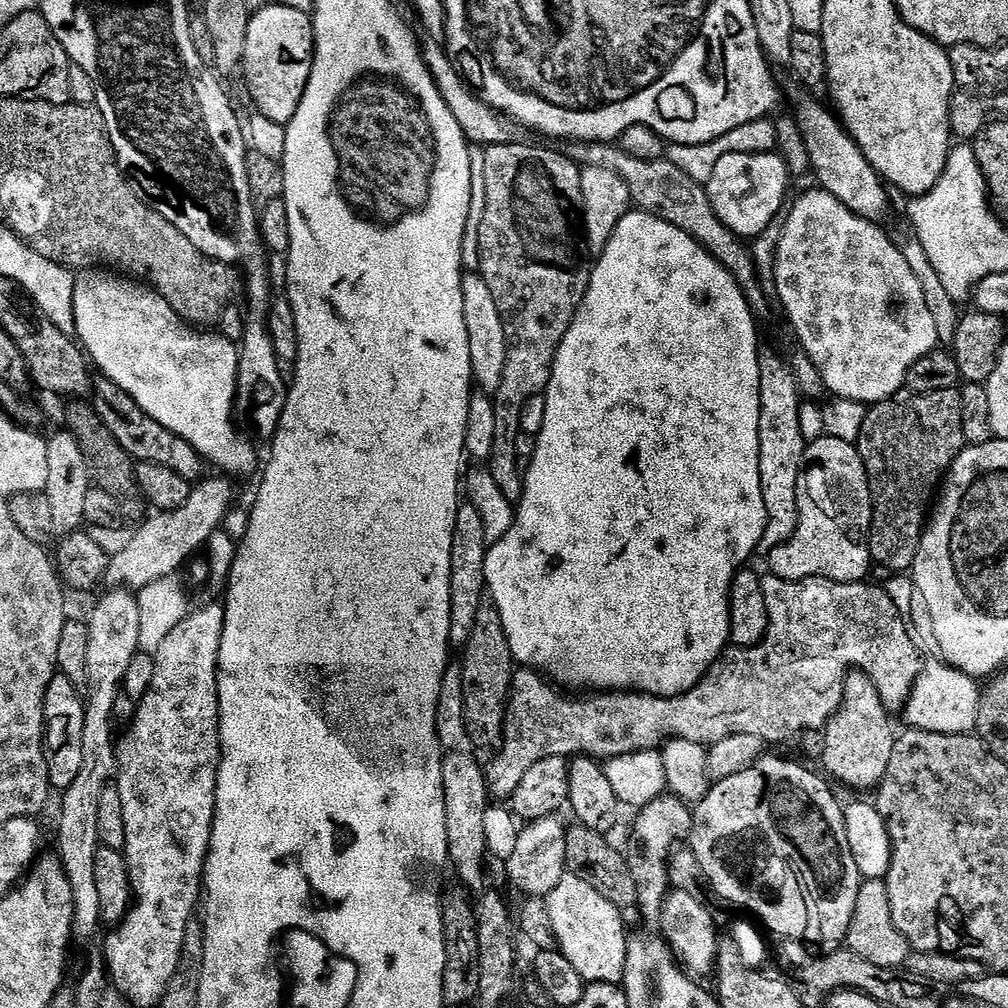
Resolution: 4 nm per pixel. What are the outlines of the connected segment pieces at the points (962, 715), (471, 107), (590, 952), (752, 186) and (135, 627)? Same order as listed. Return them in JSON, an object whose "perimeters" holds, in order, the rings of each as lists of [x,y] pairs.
{"perimeters":[[[[945,664],[938,670],[925,667],[916,679],[911,698],[904,707],[908,726],[923,732],[969,735],[976,729],[981,691],[973,677],[956,668]]],[[[428,38],[423,41],[422,51],[424,60],[428,63],[430,74],[438,86],[446,106],[450,106],[450,114],[454,114],[454,118],[458,118],[458,126],[462,126],[464,137],[468,139],[469,145],[477,146],[476,144],[480,144],[479,146],[489,148],[503,144],[525,143],[526,129],[521,124],[509,120],[506,116],[501,116],[499,112],[495,112],[485,100],[476,95],[467,79],[461,73],[460,76],[456,73],[456,68],[452,65],[453,57],[446,51],[445,45]]],[[[566,874],[546,899],[559,951],[583,979],[587,983],[621,983],[630,949],[620,909],[602,898],[581,875]]],[[[775,151],[751,152],[726,154],[726,158],[714,166],[714,174],[710,174],[710,182],[706,187],[710,206],[714,206],[714,214],[722,218],[724,225],[736,236],[755,238],[772,225],[777,214],[785,211],[788,182],[788,166],[781,155]]],[[[111,589],[94,606],[90,618],[87,617],[89,645],[86,648],[86,684],[84,685],[85,710],[82,732],[82,770],[70,787],[63,789],[64,801],[60,804],[60,852],[58,859],[64,874],[70,882],[75,916],[72,917],[72,931],[75,939],[88,940],[99,928],[102,928],[100,911],[102,902],[98,902],[98,882],[94,879],[94,858],[102,846],[100,840],[100,799],[104,796],[104,787],[117,775],[116,747],[112,740],[112,714],[123,689],[124,678],[130,662],[139,651],[141,615],[138,613],[136,596],[129,589]]]]}

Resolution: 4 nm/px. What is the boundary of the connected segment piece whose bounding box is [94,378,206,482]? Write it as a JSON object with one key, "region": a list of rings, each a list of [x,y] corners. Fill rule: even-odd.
{"region":[[[97,379],[94,384],[95,396],[94,407],[97,415],[100,416],[106,430],[113,435],[118,446],[133,461],[154,466],[166,466],[166,470],[172,470],[174,474],[178,474],[178,478],[189,482],[199,481],[205,475],[206,461],[198,454],[198,450],[194,450],[194,446],[190,446],[190,442],[186,442],[178,434],[166,430],[166,426],[154,422],[133,402],[131,396],[125,394],[111,380]]]}

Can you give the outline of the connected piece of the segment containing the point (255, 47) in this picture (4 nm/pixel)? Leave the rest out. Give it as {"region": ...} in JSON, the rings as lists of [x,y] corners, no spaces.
{"region":[[[272,2],[249,17],[242,73],[259,115],[283,126],[292,120],[312,74],[314,56],[315,35],[309,13]]]}

